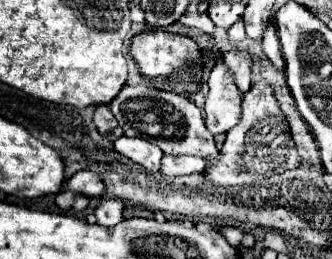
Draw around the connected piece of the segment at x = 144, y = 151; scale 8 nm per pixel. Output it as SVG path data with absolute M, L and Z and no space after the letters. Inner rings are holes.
M121 135L115 143L113 143L115 151L125 155L127 159L139 163L141 167L145 167L147 171L151 173L157 173L159 171L159 165L161 165L161 149L155 145L155 143L149 143L145 139L131 139L131 137L125 137Z

